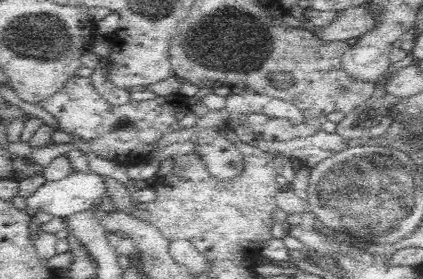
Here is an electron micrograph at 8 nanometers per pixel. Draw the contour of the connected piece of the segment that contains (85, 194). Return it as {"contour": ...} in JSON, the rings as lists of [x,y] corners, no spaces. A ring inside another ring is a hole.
{"contour":[[[88,169],[85,172],[74,171],[65,177],[65,179],[52,182],[46,181],[25,198],[24,210],[27,211],[27,213],[31,213],[28,215],[33,215],[33,219],[34,215],[39,211],[49,214],[51,218],[63,219],[79,211],[91,210],[91,205],[93,205],[95,201],[101,201],[101,197],[103,197],[105,191],[103,176]]]}

